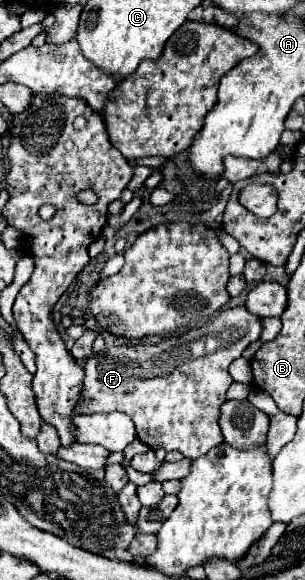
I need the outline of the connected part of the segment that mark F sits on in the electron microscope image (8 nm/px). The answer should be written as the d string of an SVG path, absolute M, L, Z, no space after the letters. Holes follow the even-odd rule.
M244 306L220 310L202 328L188 330L178 338L166 338L160 344L116 346L86 360L82 392L76 402L76 414L124 412L136 424L138 438L152 450L178 450L186 458L200 458L222 442L218 426L220 406L226 390L234 382L228 374L232 360L240 358L244 348L260 338L260 318ZM192 340L216 340L216 348L192 360L188 346ZM112 408L112 410L104 410Z

